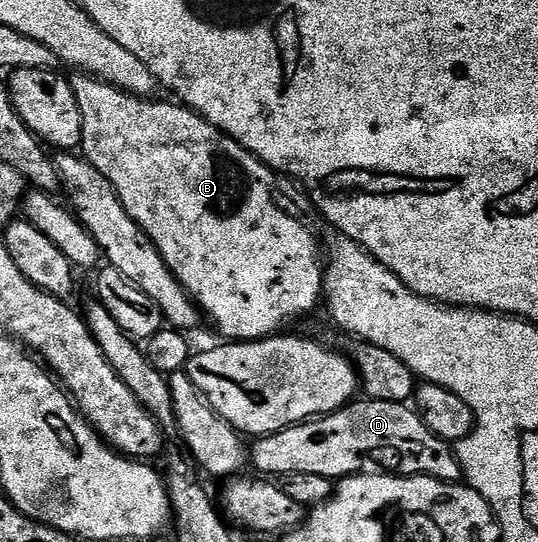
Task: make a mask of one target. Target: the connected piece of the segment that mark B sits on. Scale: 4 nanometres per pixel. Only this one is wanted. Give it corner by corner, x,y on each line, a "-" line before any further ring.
90,74
76,75
76,80
70,81
71,89
75,92
77,106
81,110
81,122
83,123
83,143
81,152
85,159
96,168
102,176
111,183
112,190
117,198
125,206
125,210
139,223
139,229
155,243
155,248
163,255
163,261
167,263
184,292
195,301
201,309
202,315
207,316
219,327
219,332
231,342
246,342
249,340
262,340
276,335
286,326
290,320
298,316
307,316
315,307
320,307
324,299
323,278
325,275
324,257
319,257
319,244
315,236
299,220
286,216
277,205
271,201
271,184
273,173
266,164
259,161
258,156
248,154
232,136
224,136
222,132
209,123
203,116
192,112
190,108
179,102
166,104
156,98
144,98
132,96
124,92
122,88
114,84
106,84
104,80
97,80

